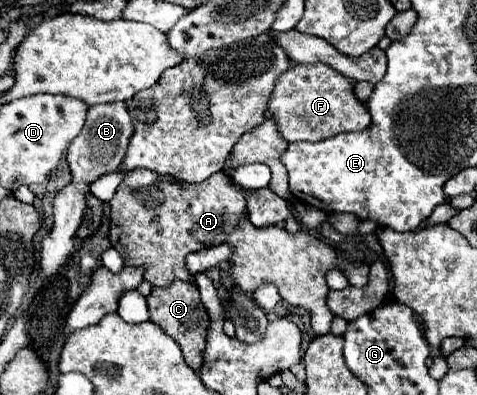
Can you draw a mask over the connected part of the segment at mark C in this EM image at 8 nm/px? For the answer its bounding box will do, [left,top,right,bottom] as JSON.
[146,281,208,371]

